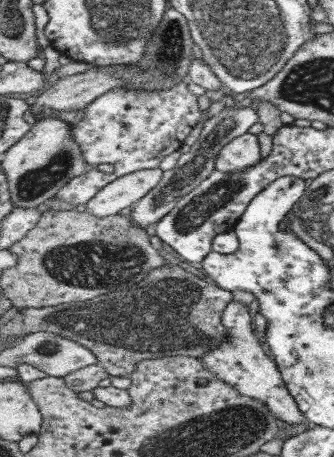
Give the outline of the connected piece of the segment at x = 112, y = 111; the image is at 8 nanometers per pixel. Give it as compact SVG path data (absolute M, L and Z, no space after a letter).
M184 81L171 90L151 90L151 92L147 92L147 90L115 90L107 92L106 95L99 96L95 102L91 102L87 108L83 109L83 119L73 125L75 142L83 147L90 170L71 180L67 186L63 186L53 196L53 199L66 201L73 207L77 204L87 204L101 188L105 188L117 178L132 175L138 171L158 168L165 156L173 154L175 150L178 151L185 144L185 140L189 138L189 134L193 132L193 128L197 126L197 122L201 118L201 108L199 108L197 96L189 91L187 88L189 84L190 82Z

